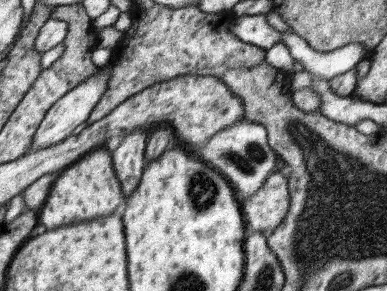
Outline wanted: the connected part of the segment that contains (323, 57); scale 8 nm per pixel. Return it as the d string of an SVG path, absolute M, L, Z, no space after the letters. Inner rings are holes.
M281 32L283 44L286 44L292 57L302 65L303 71L318 75L326 81L334 79L356 67L356 64L367 57L366 47L362 44L348 44L330 52L318 52L308 45L296 33Z

